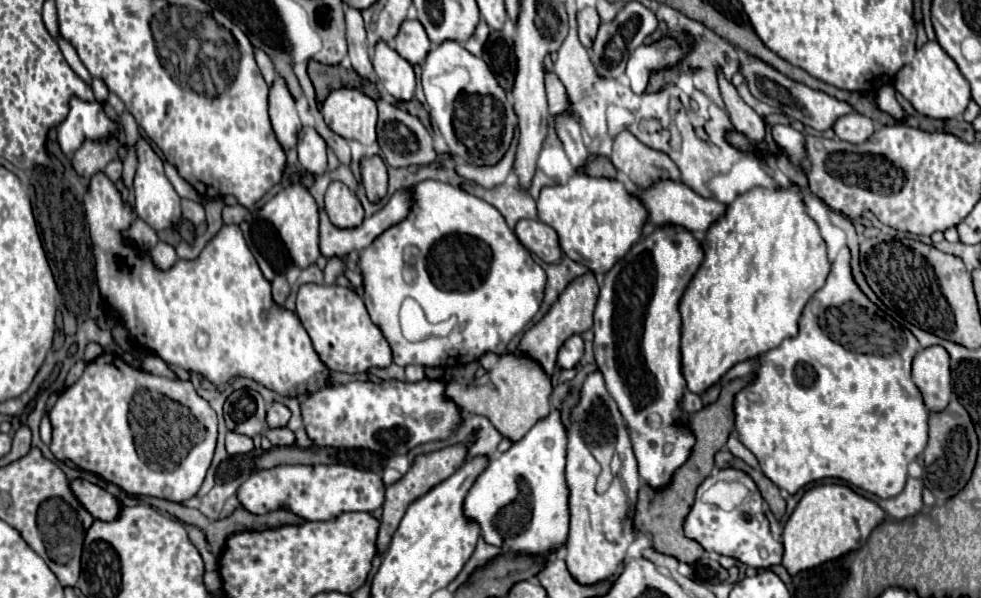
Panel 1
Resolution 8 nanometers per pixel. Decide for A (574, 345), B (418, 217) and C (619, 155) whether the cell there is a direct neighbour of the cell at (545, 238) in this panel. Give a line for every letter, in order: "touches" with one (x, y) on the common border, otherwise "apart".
A: apart
B: touches (521, 243)
C: apart

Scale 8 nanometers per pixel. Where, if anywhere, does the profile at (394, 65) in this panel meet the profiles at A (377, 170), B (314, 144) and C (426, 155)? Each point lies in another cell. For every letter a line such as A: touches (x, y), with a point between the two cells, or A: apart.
A: apart
B: apart
C: touches (389, 94)

